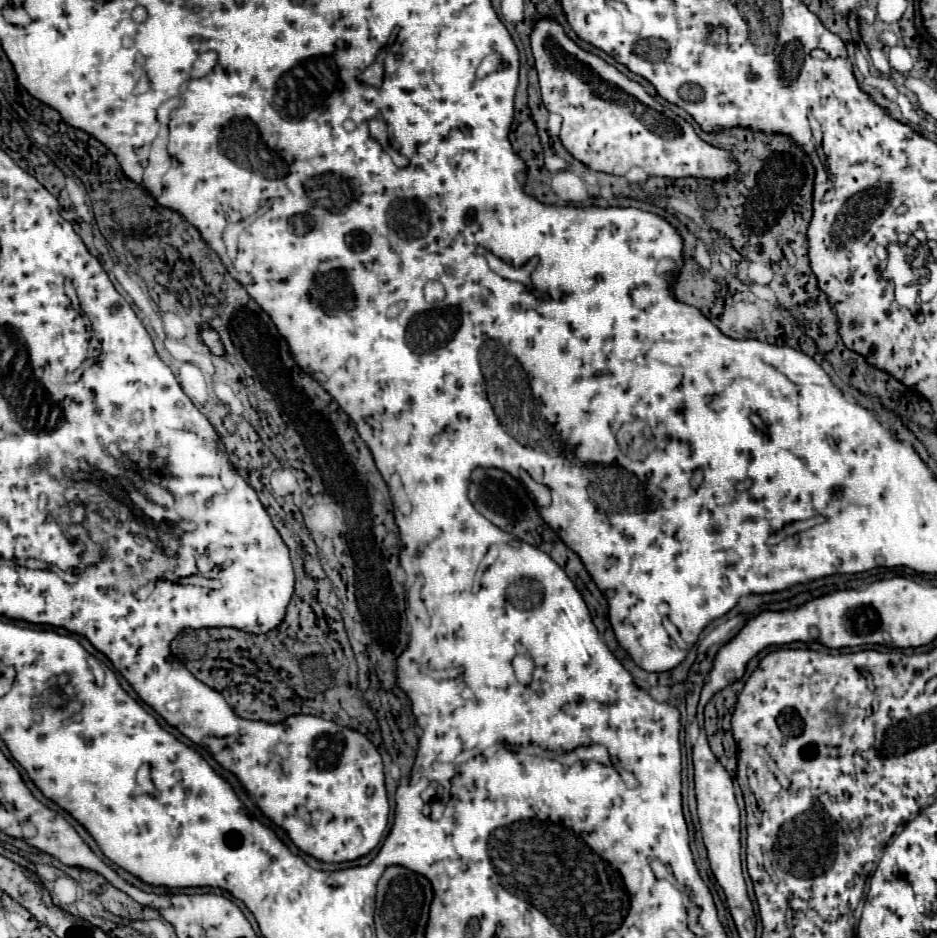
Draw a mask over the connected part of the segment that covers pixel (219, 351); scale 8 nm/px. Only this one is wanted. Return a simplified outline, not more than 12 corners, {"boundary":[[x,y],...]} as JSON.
{"boundary":[[198,325],[198,337],[212,355],[226,355],[218,331]]}

